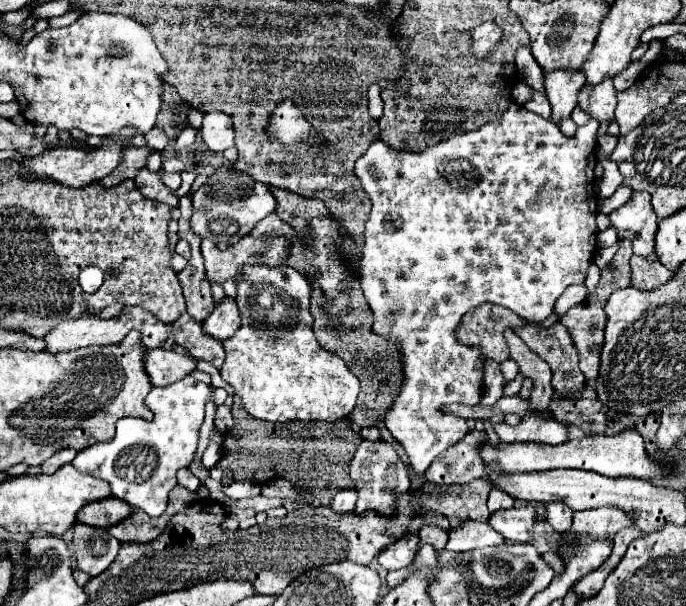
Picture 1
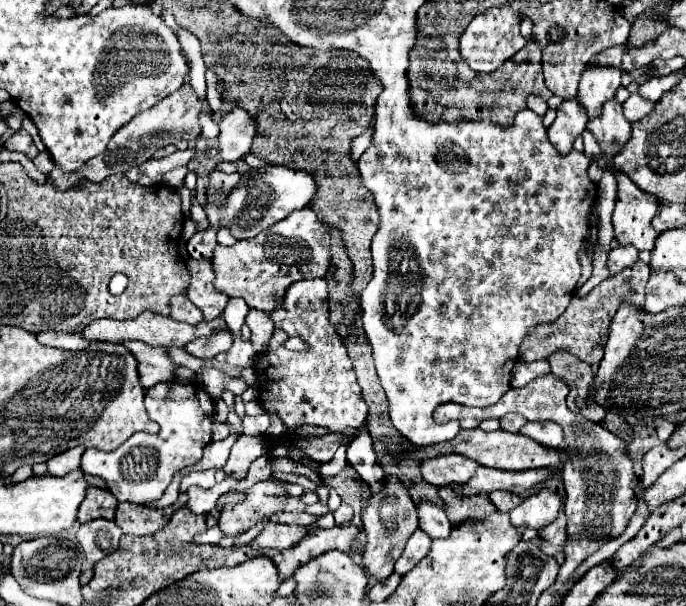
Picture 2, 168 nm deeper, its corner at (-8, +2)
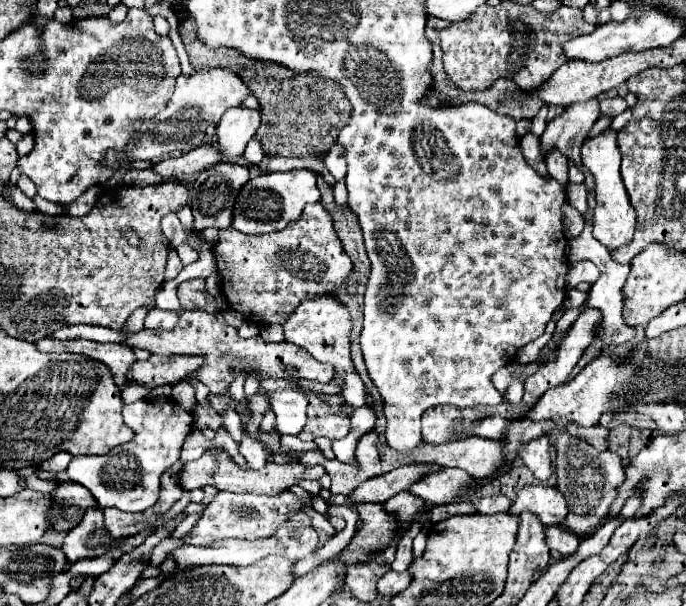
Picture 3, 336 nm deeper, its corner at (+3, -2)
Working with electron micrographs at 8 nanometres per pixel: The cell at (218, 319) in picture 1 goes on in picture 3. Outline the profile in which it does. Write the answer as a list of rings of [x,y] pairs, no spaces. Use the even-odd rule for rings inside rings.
[[[151,356],[149,360],[137,360],[129,370],[129,380],[147,384],[151,388],[161,384],[173,384],[187,374],[199,370],[205,358],[197,356]]]

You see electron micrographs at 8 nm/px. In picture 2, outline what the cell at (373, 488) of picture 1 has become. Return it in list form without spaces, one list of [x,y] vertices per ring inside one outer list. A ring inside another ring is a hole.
[[[388,476],[384,490],[380,494],[372,494],[368,506],[362,508],[362,520],[366,532],[366,550],[362,556],[362,566],[378,582],[384,582],[394,572],[396,560],[404,552],[404,546],[412,532],[418,528],[418,516],[408,488],[396,476]]]

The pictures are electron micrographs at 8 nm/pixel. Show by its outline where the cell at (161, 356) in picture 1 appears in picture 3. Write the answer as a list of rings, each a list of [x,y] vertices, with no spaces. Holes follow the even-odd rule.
[[[43,338],[35,344],[41,352],[77,352],[85,354],[93,360],[99,360],[107,364],[113,372],[115,384],[125,386],[129,382],[127,372],[133,366],[135,352],[125,344],[103,344],[103,342],[91,342],[91,340],[55,340],[55,338]]]

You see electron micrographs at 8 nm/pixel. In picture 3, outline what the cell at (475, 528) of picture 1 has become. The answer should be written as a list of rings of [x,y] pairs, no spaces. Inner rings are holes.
[[[553,524],[553,526],[547,526],[545,530],[545,544],[549,550],[559,550],[563,556],[567,556],[577,550],[579,538],[573,532],[561,530],[561,526]]]

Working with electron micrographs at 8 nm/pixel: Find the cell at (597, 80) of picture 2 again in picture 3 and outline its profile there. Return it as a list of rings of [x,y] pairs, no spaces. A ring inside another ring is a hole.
[[[599,98],[567,106],[563,114],[555,116],[541,134],[543,154],[547,154],[551,148],[561,150],[564,156],[577,164],[577,168],[585,172],[587,168],[581,162],[581,146],[597,118],[599,118]]]

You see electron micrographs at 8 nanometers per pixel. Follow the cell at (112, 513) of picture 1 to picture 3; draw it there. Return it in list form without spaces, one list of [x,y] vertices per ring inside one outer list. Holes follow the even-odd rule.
[[[61,482],[53,492],[51,524],[59,532],[69,532],[81,522],[85,510],[89,508],[97,508],[97,502],[85,486],[77,482]]]

